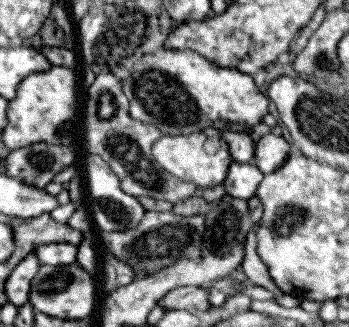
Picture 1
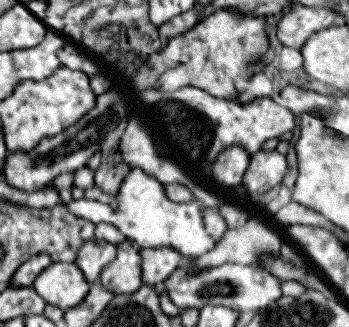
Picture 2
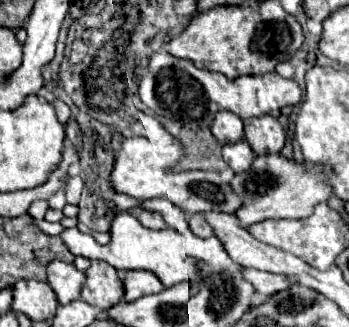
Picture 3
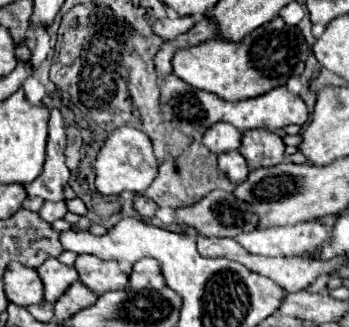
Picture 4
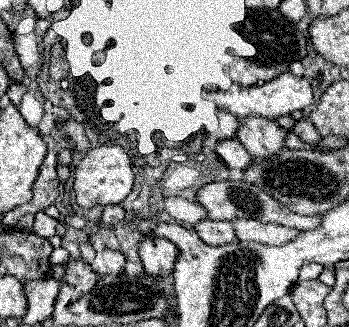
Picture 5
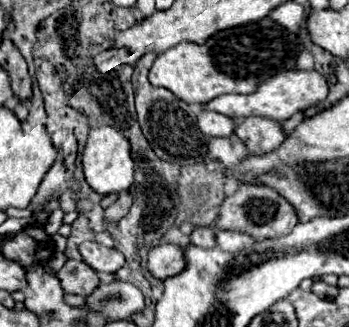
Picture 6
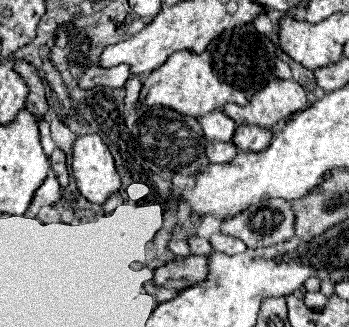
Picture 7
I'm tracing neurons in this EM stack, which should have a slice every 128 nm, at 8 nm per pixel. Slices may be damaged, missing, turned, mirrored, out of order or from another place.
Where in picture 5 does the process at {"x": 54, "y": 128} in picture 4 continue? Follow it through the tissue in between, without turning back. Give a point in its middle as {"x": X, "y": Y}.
{"x": 46, "y": 189}

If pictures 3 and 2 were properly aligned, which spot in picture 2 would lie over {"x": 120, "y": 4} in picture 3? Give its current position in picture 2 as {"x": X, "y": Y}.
{"x": 104, "y": 26}

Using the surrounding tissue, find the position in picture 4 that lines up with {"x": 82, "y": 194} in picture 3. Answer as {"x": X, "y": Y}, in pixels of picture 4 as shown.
{"x": 80, "y": 183}

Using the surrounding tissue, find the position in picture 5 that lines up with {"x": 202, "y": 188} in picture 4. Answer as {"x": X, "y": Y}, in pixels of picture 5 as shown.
{"x": 204, "y": 172}

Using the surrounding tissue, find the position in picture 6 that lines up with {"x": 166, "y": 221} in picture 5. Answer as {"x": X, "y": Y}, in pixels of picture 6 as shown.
{"x": 168, "y": 229}

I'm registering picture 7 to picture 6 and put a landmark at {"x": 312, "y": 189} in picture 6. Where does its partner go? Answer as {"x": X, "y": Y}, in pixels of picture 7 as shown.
{"x": 305, "y": 193}

